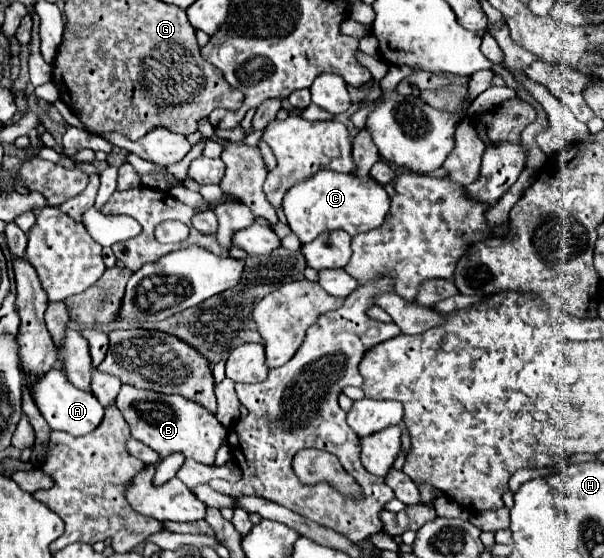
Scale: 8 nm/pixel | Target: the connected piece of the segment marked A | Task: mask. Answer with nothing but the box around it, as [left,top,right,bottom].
[19,366,103,436]

